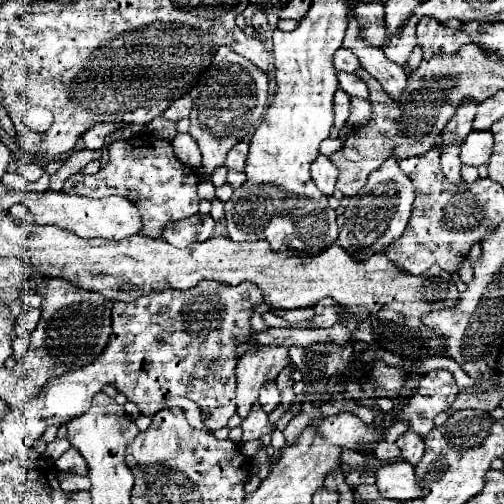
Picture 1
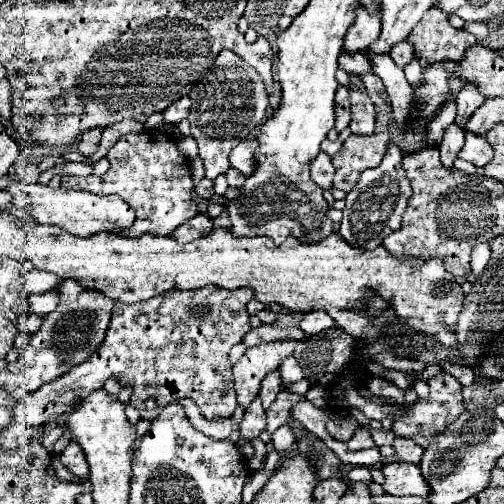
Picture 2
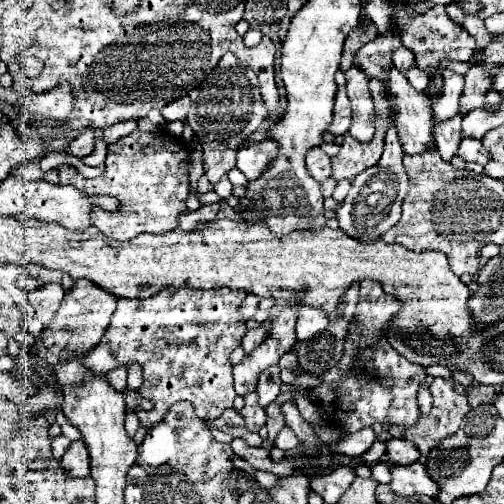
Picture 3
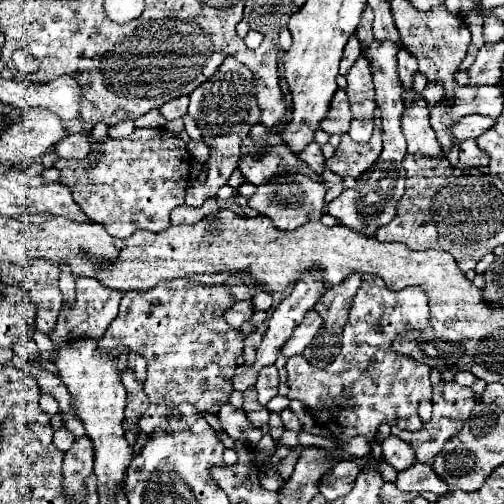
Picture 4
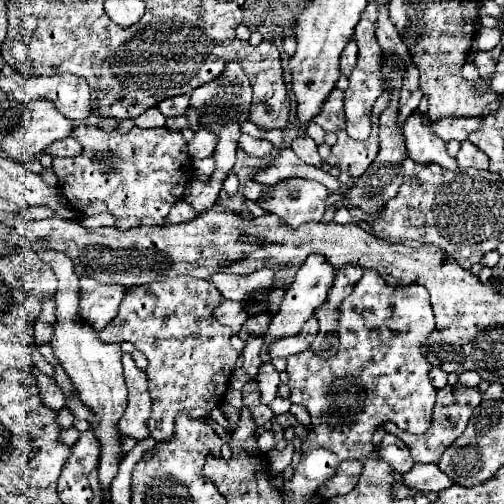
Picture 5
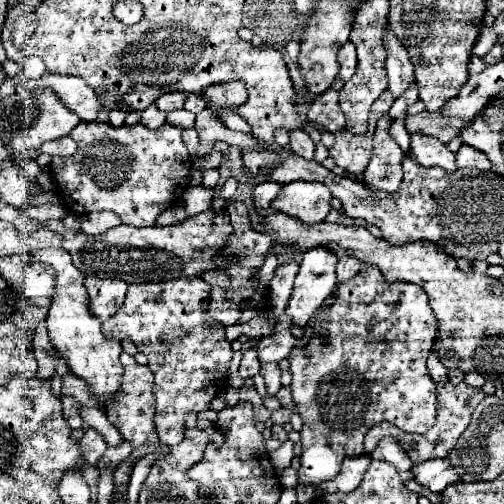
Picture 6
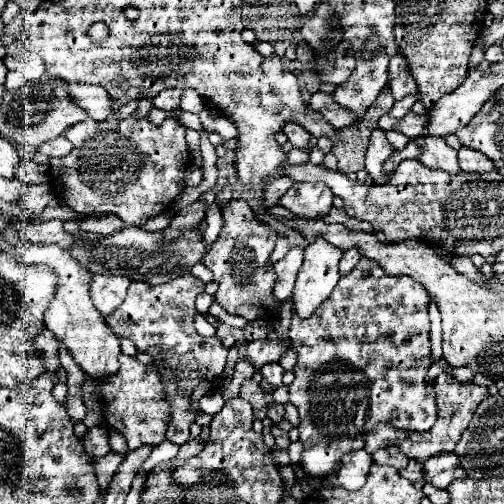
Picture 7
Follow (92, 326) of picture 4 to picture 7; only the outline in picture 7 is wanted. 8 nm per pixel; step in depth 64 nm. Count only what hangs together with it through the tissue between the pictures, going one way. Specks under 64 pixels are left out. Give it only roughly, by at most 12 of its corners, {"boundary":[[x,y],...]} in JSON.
{"boundary":[[96,274],[90,298],[110,316],[126,298],[126,276]]}

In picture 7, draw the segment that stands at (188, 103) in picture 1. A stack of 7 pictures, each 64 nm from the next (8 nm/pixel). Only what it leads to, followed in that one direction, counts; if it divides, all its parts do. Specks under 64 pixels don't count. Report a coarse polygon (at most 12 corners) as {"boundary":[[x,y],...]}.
{"boundary":[[164,90],[152,100],[160,110],[176,110],[182,90]]}

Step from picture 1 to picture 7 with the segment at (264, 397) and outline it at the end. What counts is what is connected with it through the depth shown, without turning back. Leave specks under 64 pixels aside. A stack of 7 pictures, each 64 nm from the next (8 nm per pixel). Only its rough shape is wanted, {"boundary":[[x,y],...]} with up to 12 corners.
{"boundary":[[276,362],[260,368],[272,388],[282,386],[282,366]]}

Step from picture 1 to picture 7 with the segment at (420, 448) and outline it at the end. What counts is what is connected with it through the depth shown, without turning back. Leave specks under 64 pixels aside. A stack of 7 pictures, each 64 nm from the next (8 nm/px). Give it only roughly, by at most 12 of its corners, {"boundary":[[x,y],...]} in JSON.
{"boundary":[[380,448],[372,458],[376,464],[408,466],[408,456],[400,448]]}

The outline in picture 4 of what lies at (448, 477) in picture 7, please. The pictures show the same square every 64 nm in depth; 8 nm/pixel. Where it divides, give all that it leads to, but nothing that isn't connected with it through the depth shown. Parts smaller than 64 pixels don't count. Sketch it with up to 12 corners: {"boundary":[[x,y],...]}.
{"boundary":[[428,464],[400,470],[394,484],[402,492],[448,490]]}

